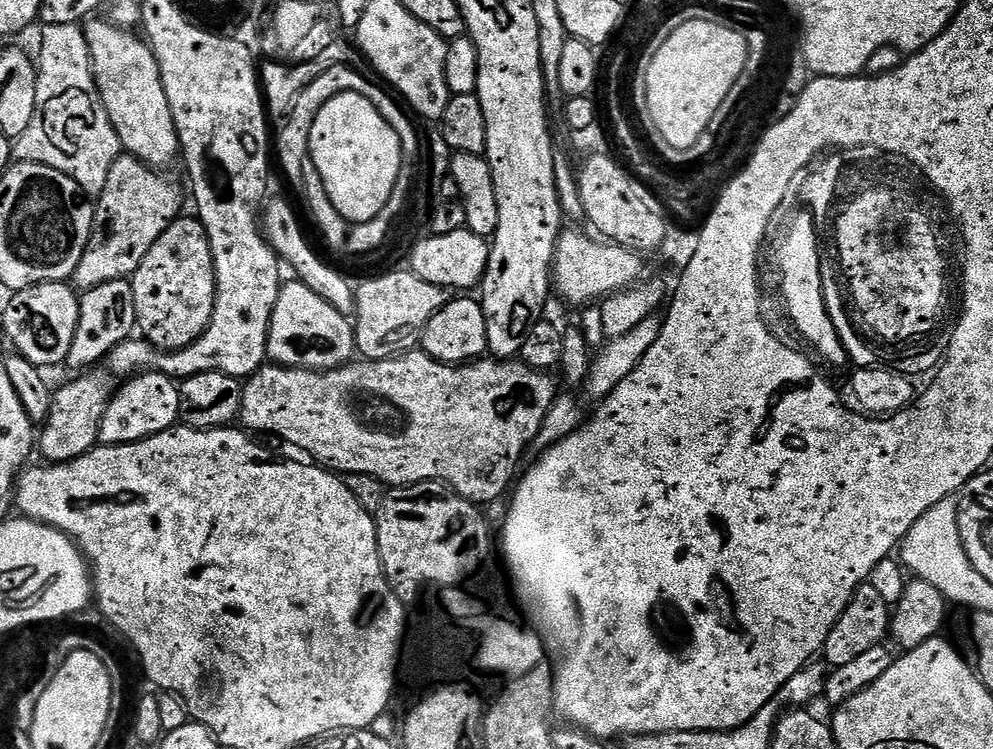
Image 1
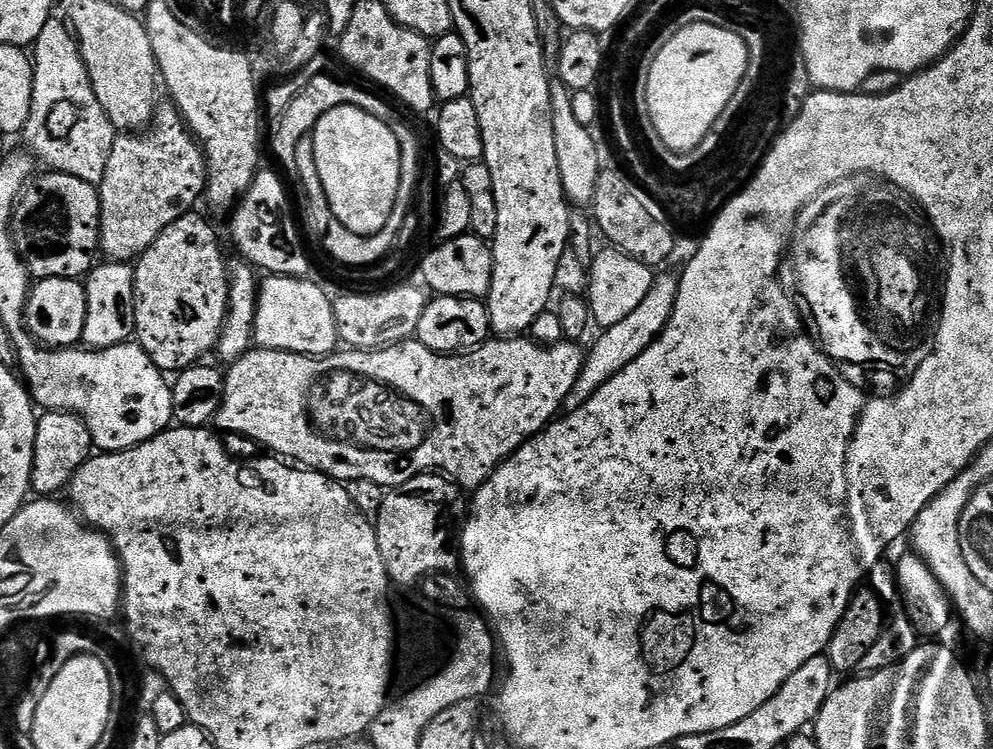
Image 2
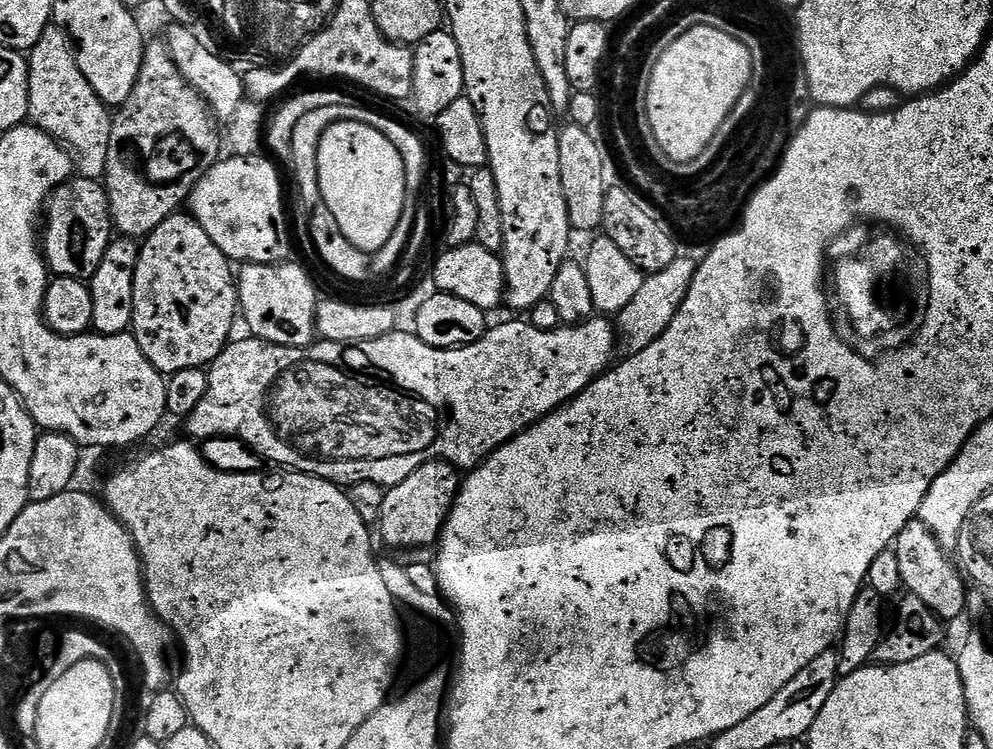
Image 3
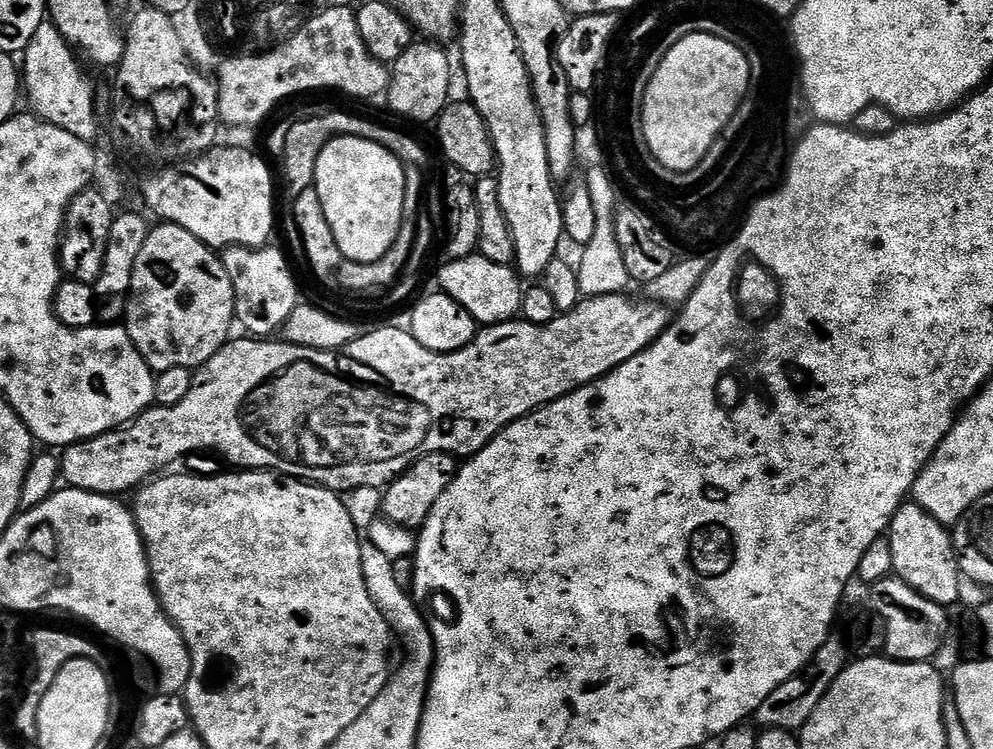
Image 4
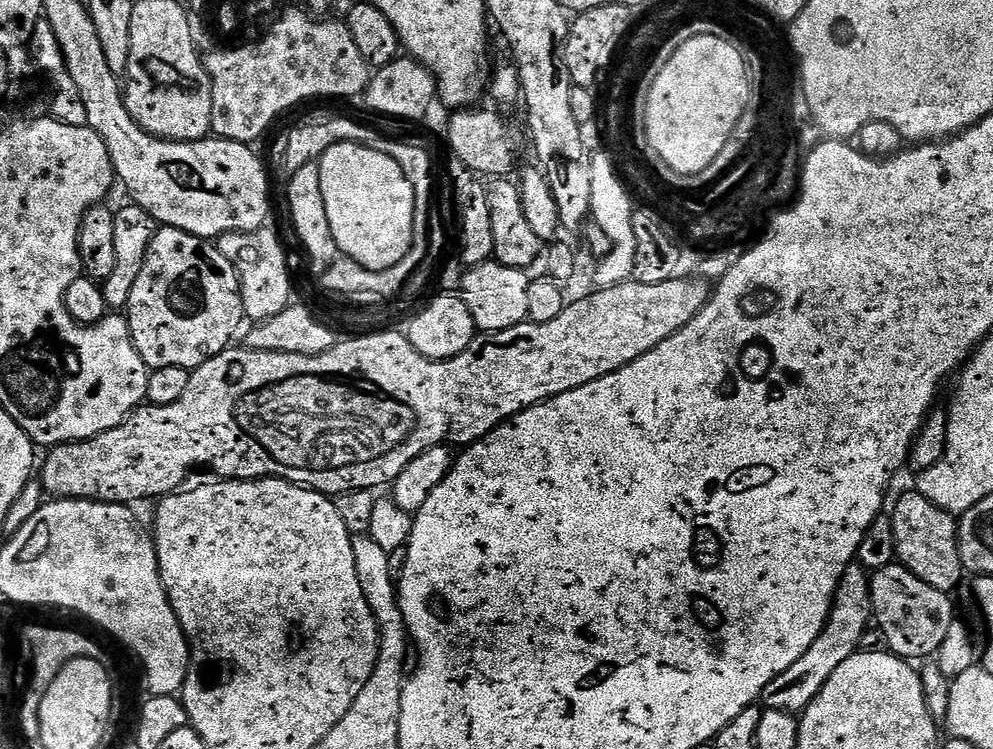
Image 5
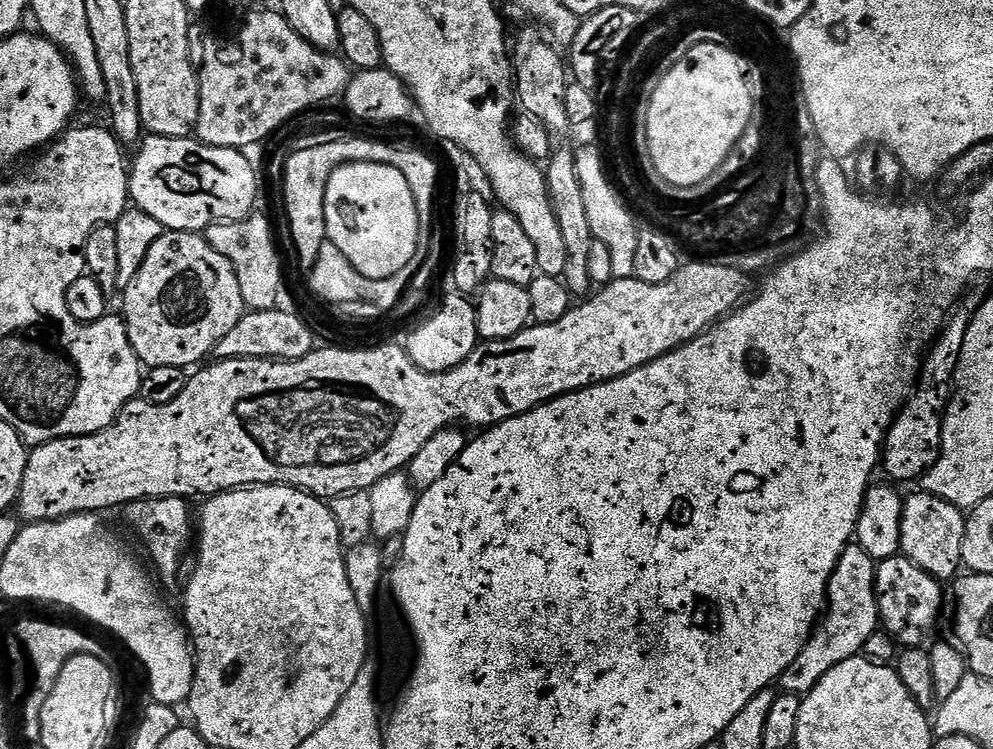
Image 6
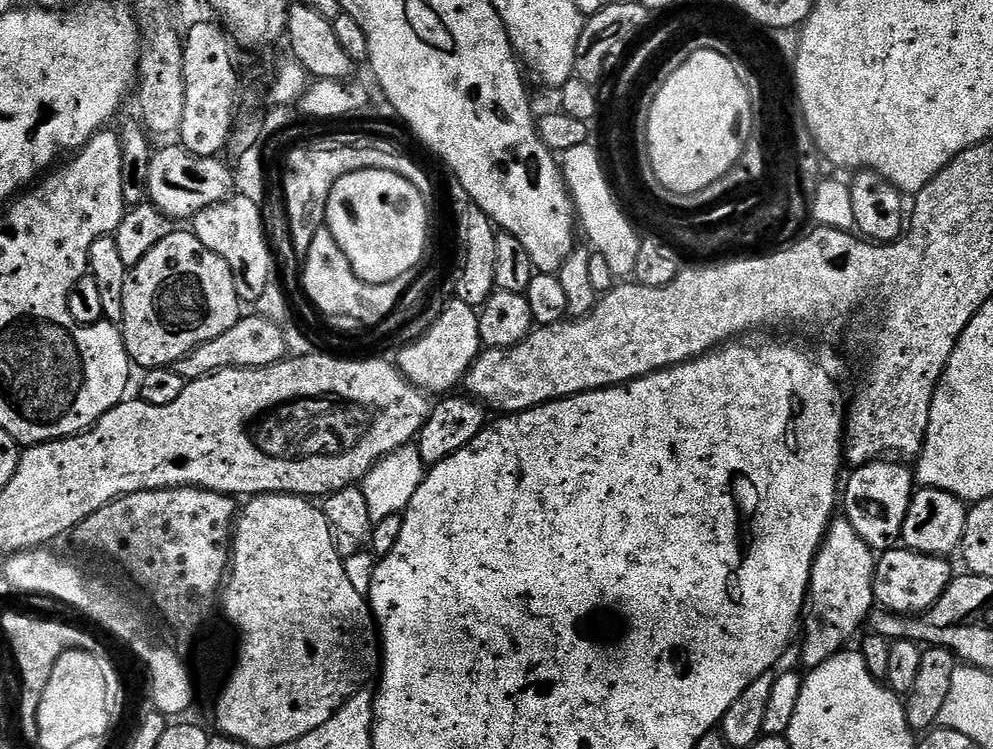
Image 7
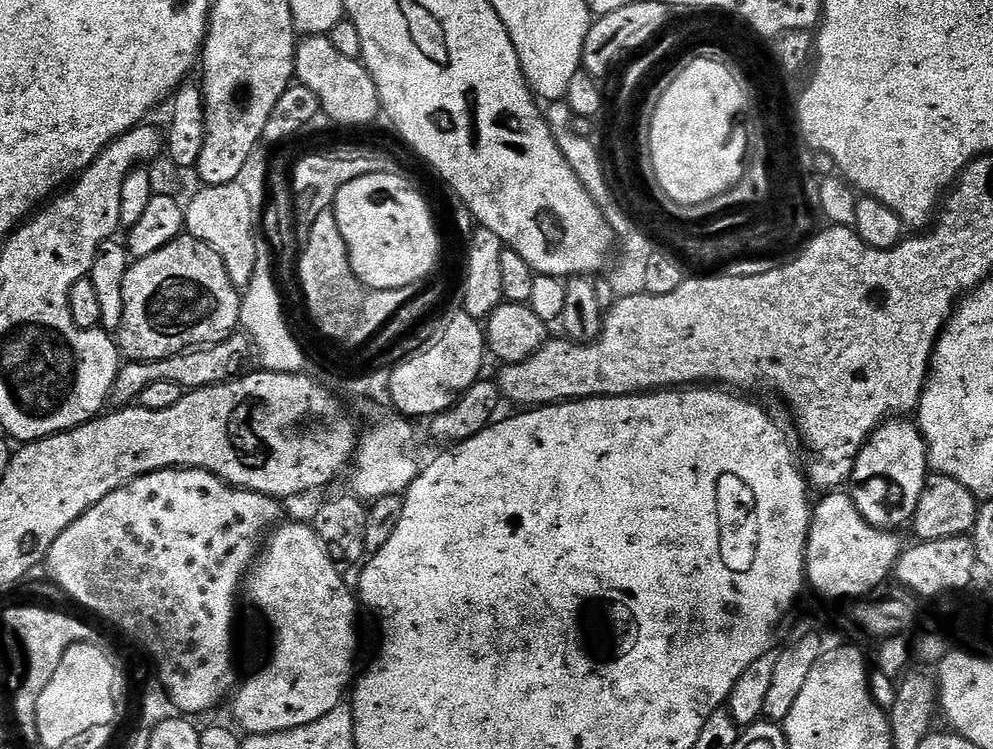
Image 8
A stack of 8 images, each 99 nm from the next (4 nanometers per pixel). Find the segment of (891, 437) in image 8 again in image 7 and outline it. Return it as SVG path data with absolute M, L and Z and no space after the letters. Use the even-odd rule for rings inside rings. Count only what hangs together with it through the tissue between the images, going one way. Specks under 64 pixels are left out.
M885 458L882 460L873 460L870 464L864 464L860 468L855 469L851 474L852 477L847 477L846 483L843 485L842 488L842 512L843 515L846 517L847 520L854 526L854 530L858 533L858 535L863 538L863 540L868 543L869 546L872 547L873 552L879 554L881 552L888 551L889 548L897 547L901 543L900 535L902 534L902 526L906 522L906 510L910 510L910 502L912 501L912 494L914 491L914 472L911 467L908 468L906 465L907 463L904 462L897 462L895 459L892 458Z

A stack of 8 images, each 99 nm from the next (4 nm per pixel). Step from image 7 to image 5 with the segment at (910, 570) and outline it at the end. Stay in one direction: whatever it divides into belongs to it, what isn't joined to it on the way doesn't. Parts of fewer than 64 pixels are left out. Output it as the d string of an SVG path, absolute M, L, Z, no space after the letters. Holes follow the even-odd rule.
M893 562L884 568L877 568L871 573L870 583L872 586L872 615L874 617L875 627L878 629L879 635L886 643L887 651L893 656L899 656L900 659L909 662L923 661L925 658L935 657L936 651L942 646L942 642L946 639L946 634L950 630L954 613L952 613L953 597L942 590L934 590L934 586L926 586L926 582L922 582L922 578L918 578L914 574L910 574L910 570L906 570L903 564Z

